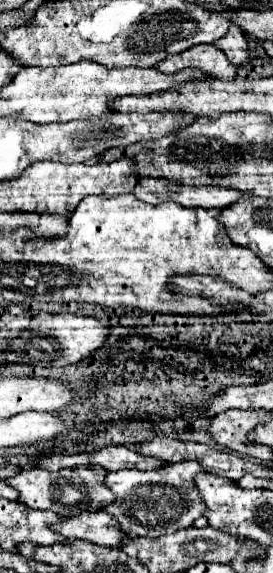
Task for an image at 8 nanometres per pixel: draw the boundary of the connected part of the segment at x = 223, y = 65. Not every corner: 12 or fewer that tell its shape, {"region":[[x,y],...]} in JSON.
{"region":[[195,45],[155,67],[177,73],[197,67],[209,77],[227,81],[237,67],[215,45]]}

